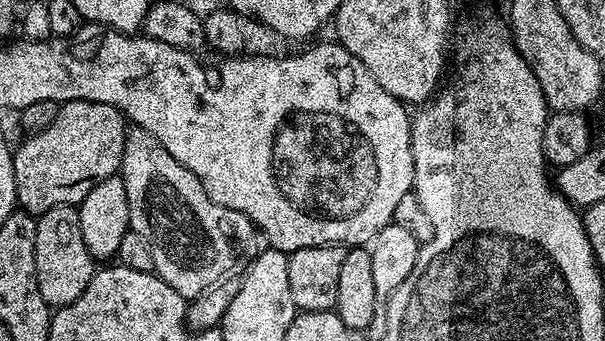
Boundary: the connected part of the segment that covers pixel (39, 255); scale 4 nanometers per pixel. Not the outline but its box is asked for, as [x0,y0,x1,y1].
[34,204,98,310]

